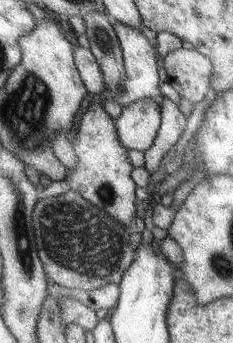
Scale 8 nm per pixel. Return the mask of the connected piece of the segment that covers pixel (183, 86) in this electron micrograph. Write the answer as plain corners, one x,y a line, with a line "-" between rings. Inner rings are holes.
197,49
173,50
165,56
168,82
176,90
176,97
183,97
192,103
201,103
211,88
211,60

